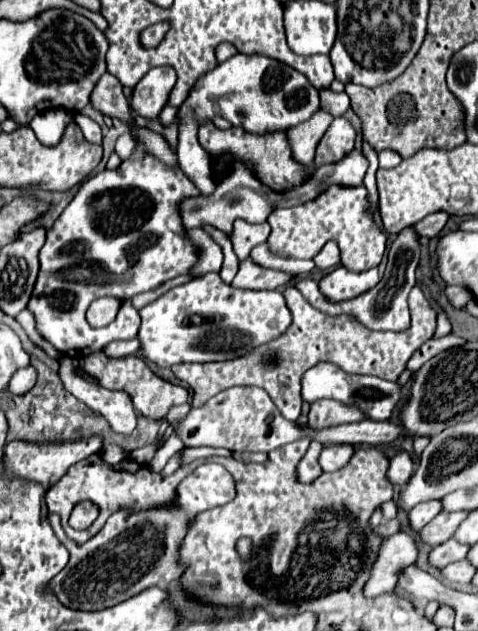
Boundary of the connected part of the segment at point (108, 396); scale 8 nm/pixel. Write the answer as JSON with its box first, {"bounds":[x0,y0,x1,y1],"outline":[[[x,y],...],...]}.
{"bounds":[59,357,137,435],"outline":[[[61,357],[59,375],[63,387],[87,407],[99,411],[117,433],[129,435],[135,429],[137,413],[127,393],[109,391],[101,385],[91,385],[89,381],[83,381],[83,377],[79,377],[79,359],[75,357]]]}

